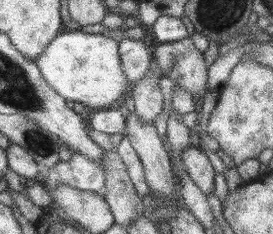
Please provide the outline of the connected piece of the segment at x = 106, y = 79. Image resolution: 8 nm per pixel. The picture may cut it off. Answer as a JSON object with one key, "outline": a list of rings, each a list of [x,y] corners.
{"outline":[[[63,29],[37,57],[35,64],[63,99],[81,102],[93,111],[117,107],[131,90],[119,56],[118,42],[101,33]]]}

